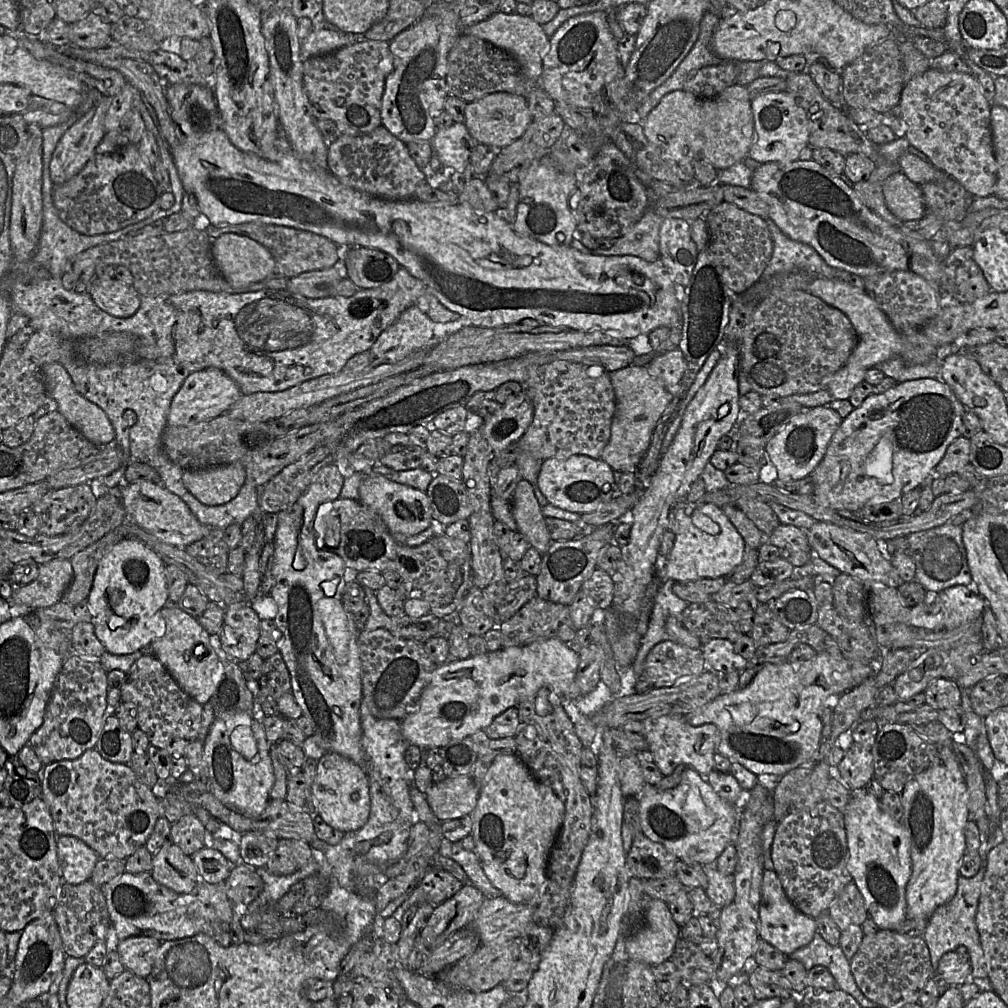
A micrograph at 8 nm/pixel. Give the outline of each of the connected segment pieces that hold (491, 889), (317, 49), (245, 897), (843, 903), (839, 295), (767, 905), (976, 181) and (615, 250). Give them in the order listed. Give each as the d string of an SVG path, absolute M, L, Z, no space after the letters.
M460 841L453 842L449 858L461 865L469 878L469 884L481 890L486 897L502 896L488 879L475 851L464 849Z
M325 28L314 29L306 38L301 40L301 54L304 59L324 55L341 47L352 45L358 39L365 39L364 33L345 33Z
M248 864L234 866L224 881L226 894L233 905L249 905L263 888L257 868Z
M854 881L842 889L828 912L841 931L850 925L862 925L869 917L864 898Z
M815 277L809 283L807 291L844 313L857 333L856 347L827 387L834 400L848 400L854 388L865 380L868 370L894 357L901 357L902 338L866 290L842 280Z
M764 870L761 882L759 905L759 936L779 951L789 956L797 949L808 945L817 932L815 919L803 914L787 897L774 870Z
M930 68L906 82L899 102L910 145L957 180L974 197L993 195L997 164L992 145L990 103L973 74Z
M647 210L639 222L637 222L624 235L617 238L609 249L598 248L589 250L576 237L570 247L584 254L639 257L647 262L655 262L659 259L659 231L664 218L653 210Z

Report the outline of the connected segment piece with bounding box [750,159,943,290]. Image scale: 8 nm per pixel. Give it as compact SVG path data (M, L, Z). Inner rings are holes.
M813 159L762 164L754 169L750 188L768 204L769 218L784 234L812 246L829 266L862 278L889 271L911 271L930 284L937 284L940 290L943 259L935 255L930 242L912 238L899 227L882 219L861 201L852 187L844 183L840 177L829 173Z

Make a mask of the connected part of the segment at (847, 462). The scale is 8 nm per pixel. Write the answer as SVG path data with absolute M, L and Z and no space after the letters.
M922 378L901 382L884 393L870 395L861 406L855 408L843 420L840 428L833 436L823 460L810 475L815 486L813 495L816 498L816 502L824 507L835 510L856 511L869 502L890 502L900 499L904 494L920 487L935 471L936 466L945 455L949 445L962 435L962 416L965 410L965 406L957 399L952 389L943 380L935 378Z

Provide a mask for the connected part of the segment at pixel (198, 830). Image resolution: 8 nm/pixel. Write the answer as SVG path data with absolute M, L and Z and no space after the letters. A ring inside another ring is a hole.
M194 814L171 823L172 842L189 856L204 847L210 847L210 835L212 834L207 832L202 822Z

